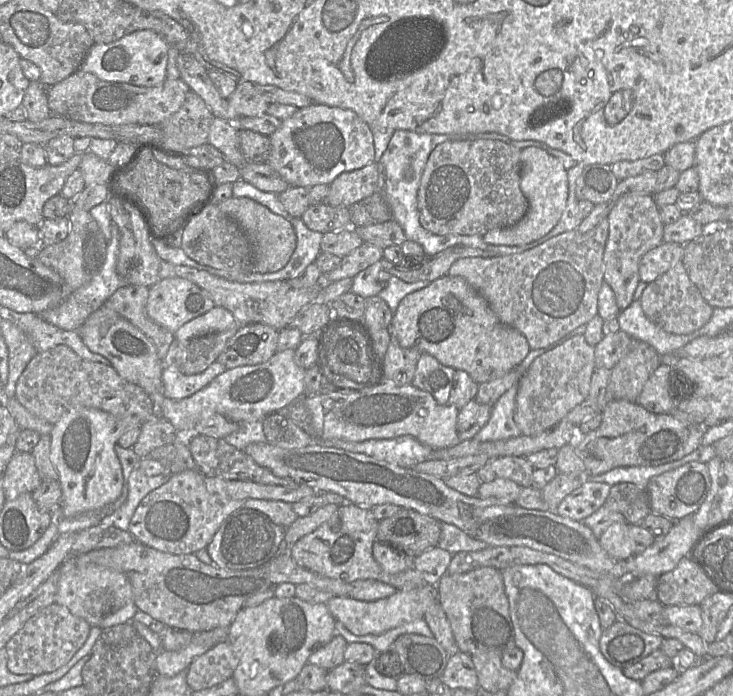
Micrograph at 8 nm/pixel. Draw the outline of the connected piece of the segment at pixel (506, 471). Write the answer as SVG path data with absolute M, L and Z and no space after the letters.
M504 456L491 459L477 471L482 483L498 478L509 479L522 488L533 485L533 465L523 456Z

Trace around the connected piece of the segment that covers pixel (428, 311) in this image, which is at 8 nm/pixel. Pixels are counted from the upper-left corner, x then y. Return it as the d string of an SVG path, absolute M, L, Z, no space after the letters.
M445 275L429 283L427 287L406 295L401 300L398 308L394 312L392 322L388 329L392 336L392 339L396 340L401 347L416 349L420 353L432 355L444 366L452 367L456 370L466 371L470 375L470 377L479 384L504 376L506 373L516 368L525 359L525 357L531 350L526 337L517 329L503 324L496 316L496 314L492 311L486 299L464 278L457 276Z

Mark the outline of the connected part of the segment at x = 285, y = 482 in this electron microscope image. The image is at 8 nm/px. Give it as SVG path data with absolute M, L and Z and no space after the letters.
M196 434L188 441L188 448L196 463L197 469L204 475L214 475L229 480L252 481L266 485L280 485L287 488L298 488L299 484L291 478L282 478L274 475L268 468L257 464L244 450L228 444L224 438Z

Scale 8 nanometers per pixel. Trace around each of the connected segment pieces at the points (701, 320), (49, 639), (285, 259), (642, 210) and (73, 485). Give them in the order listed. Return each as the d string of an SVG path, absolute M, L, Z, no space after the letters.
M682 262L673 264L668 271L647 284L640 303L642 310L653 323L668 333L685 335L704 326L711 318L713 307L702 297L690 280Z
M54 603L40 610L6 643L7 667L15 674L34 676L54 672L67 664L86 642L91 625L70 610Z
M233 196L217 205L238 223L248 237L252 246L252 272L272 273L287 265L297 245L297 236L290 221L248 197Z
M625 194L612 206L608 216L608 237L603 253L604 282L613 290L620 311L634 301L634 293L640 282L639 263L651 249L663 241L663 223L658 206L649 194Z
M76 407L53 424L50 458L62 488L60 516L69 517L99 509L120 496L123 473L114 447L124 432L133 427L141 428L143 422L136 415L116 417L99 409Z

